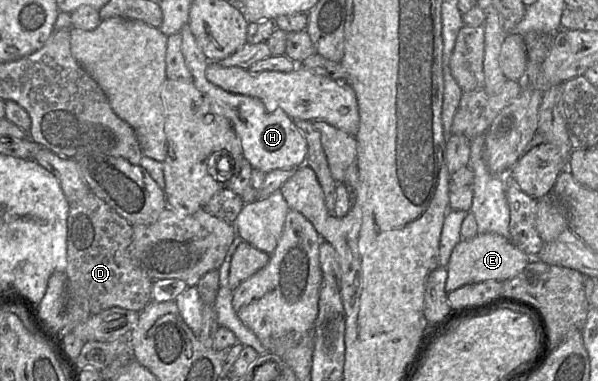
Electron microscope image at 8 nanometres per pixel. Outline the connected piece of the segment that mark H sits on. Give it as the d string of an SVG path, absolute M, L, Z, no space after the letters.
M188 23L182 27L180 33L182 52L191 74L191 81L197 90L213 100L222 114L231 122L240 139L243 156L252 168L266 174L272 170L303 166L307 159L308 145L294 121L279 107L274 111L269 111L265 103L257 97L231 93L211 83L206 77L207 58L200 49Z

